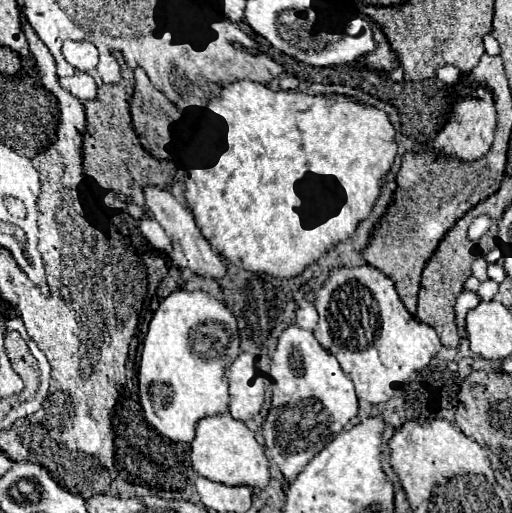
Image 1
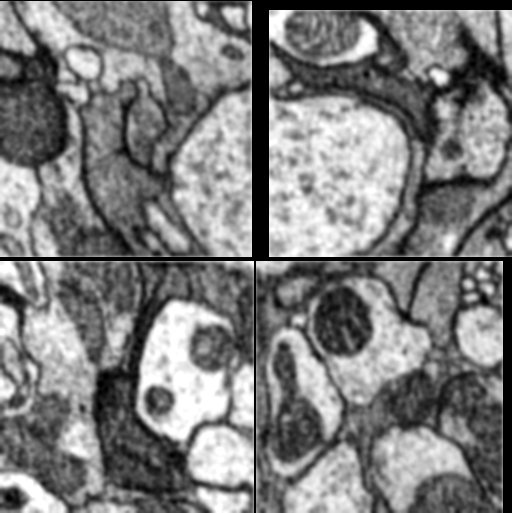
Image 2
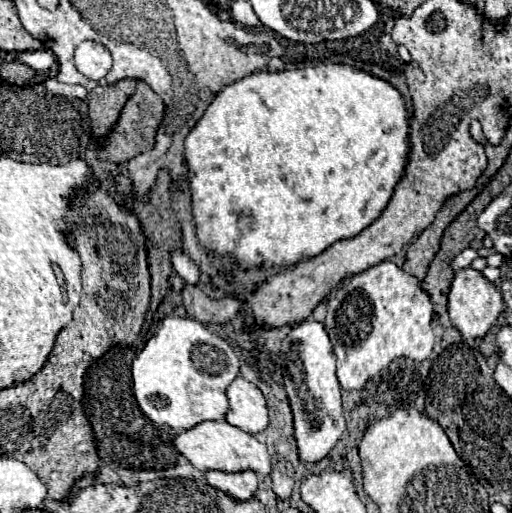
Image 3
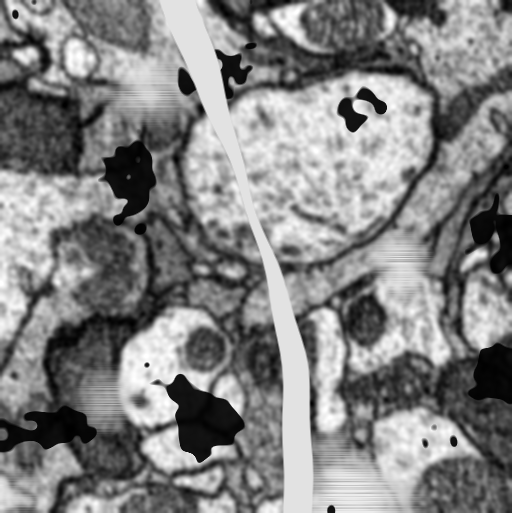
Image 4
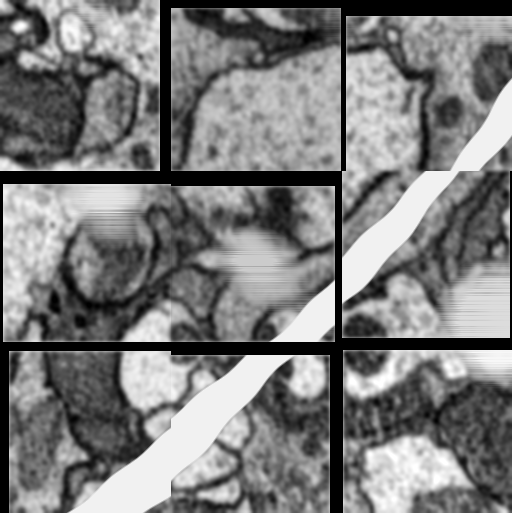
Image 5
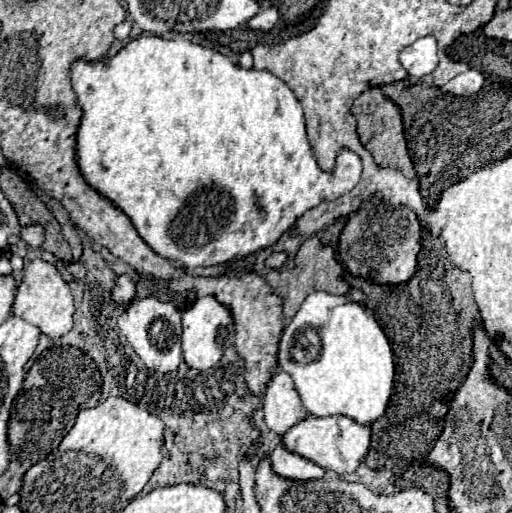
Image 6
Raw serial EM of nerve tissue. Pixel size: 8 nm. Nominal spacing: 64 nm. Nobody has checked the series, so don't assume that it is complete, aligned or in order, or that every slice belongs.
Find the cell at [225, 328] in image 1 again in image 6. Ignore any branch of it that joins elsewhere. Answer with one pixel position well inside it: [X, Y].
[335, 350]

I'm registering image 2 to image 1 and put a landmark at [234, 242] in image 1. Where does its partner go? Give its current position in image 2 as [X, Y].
[222, 247]

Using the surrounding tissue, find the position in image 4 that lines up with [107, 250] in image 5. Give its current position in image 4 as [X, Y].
[105, 256]

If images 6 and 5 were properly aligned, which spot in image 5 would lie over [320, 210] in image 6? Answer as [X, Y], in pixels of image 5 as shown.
[175, 207]

